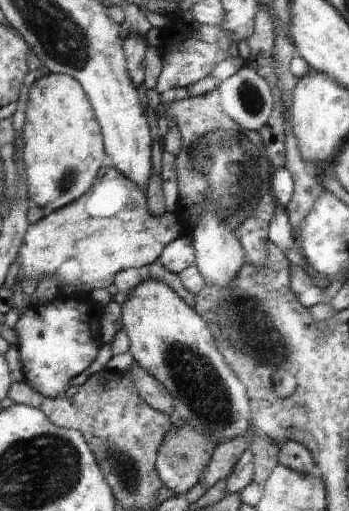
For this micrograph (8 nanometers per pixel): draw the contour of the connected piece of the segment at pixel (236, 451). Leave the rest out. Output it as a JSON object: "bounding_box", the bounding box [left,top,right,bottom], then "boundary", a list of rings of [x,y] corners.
{"bounding_box":[200,438,250,489],"boundary":[[[235,438],[217,444],[208,466],[201,474],[200,482],[209,489],[219,479],[225,479],[249,445],[250,439],[245,438]]]}

